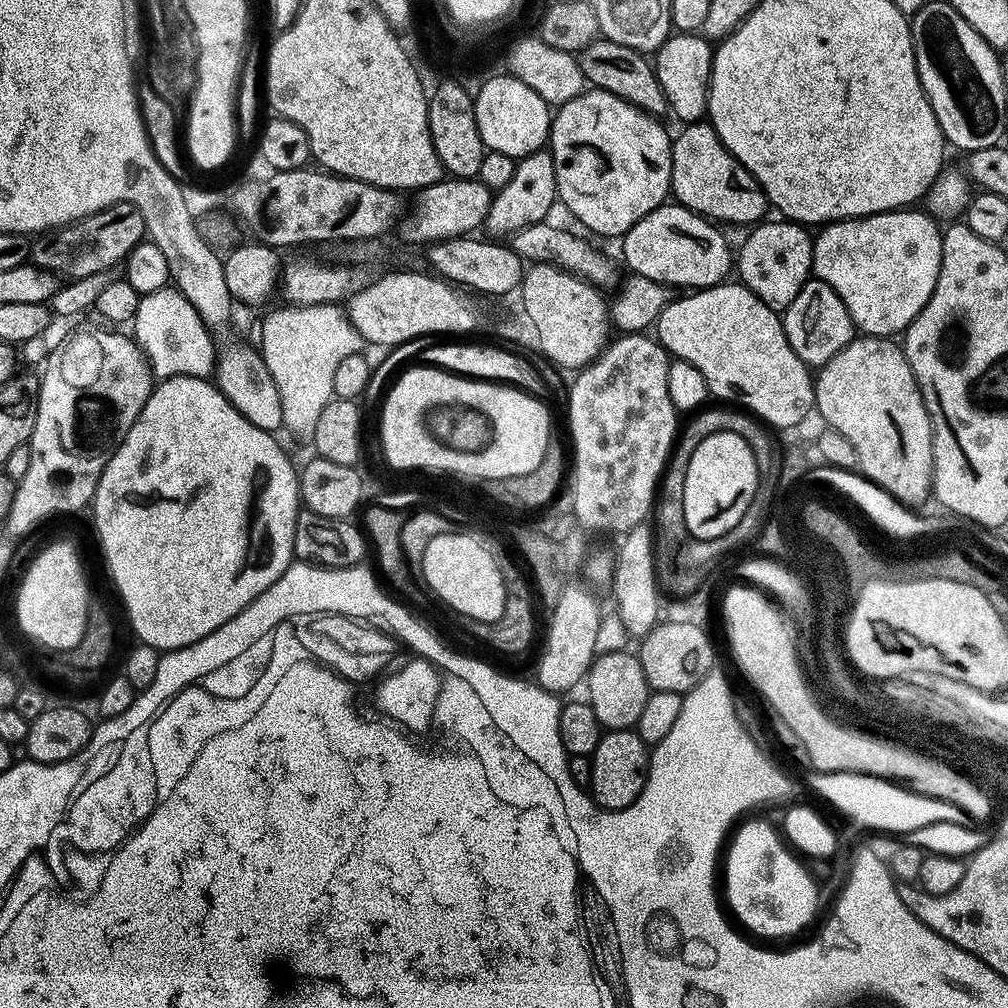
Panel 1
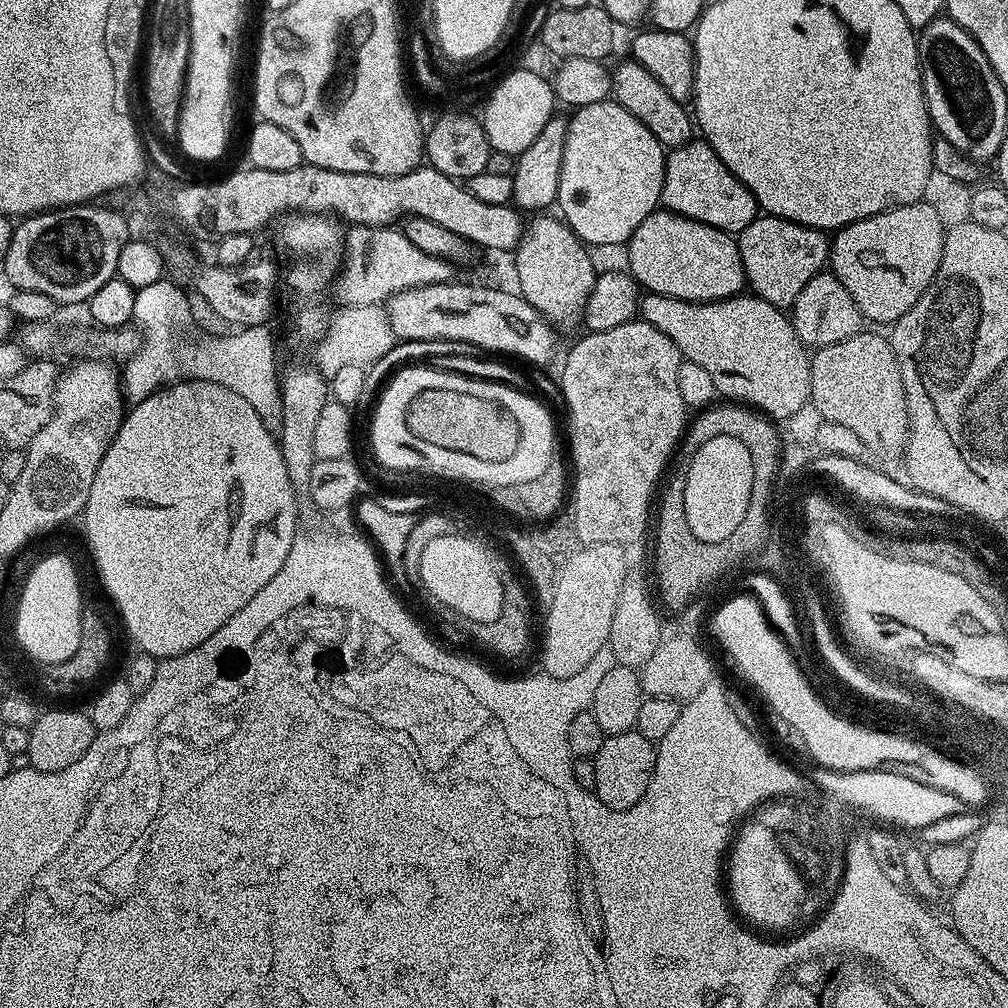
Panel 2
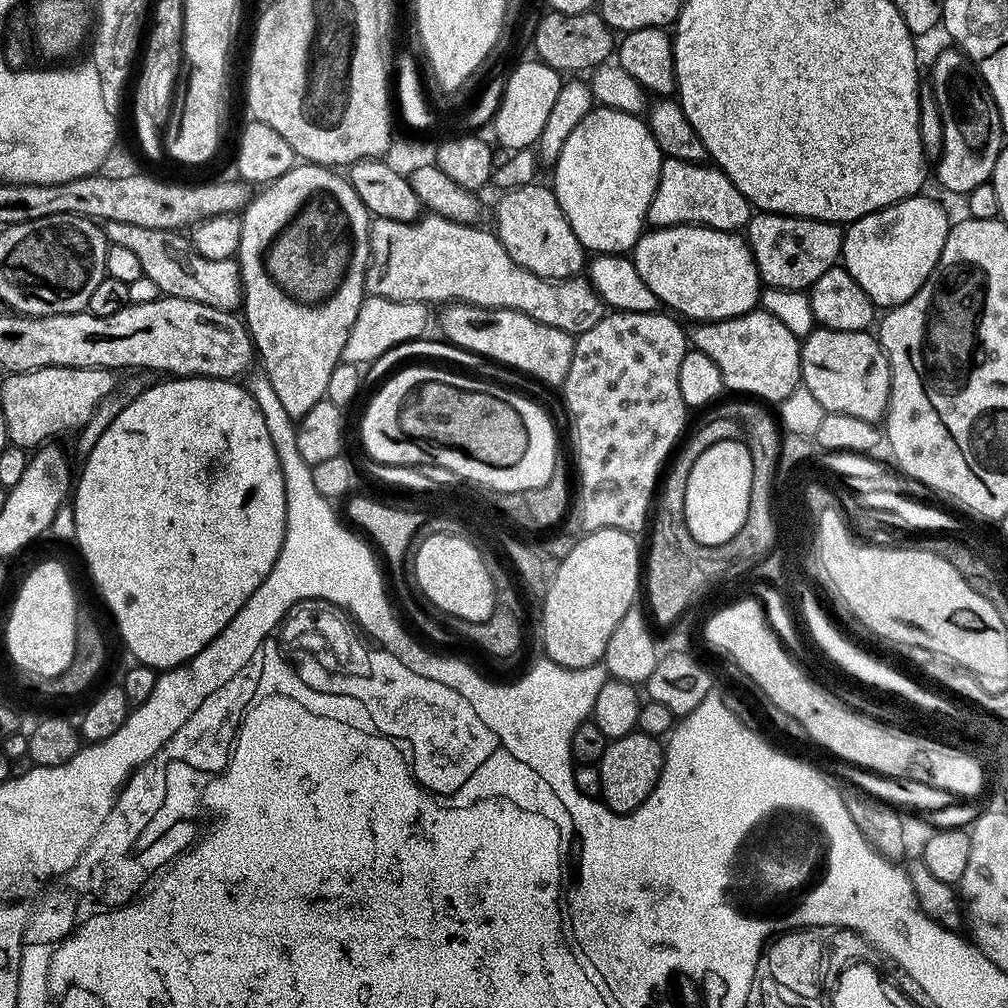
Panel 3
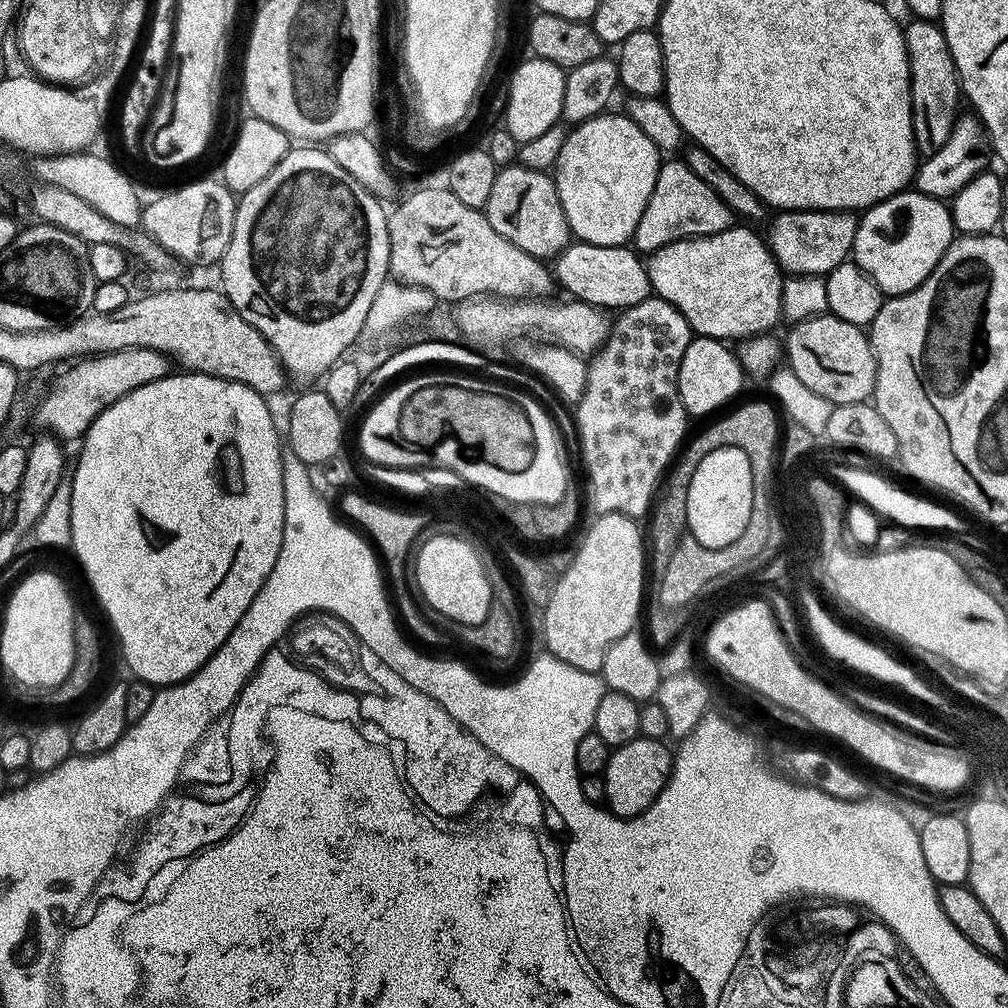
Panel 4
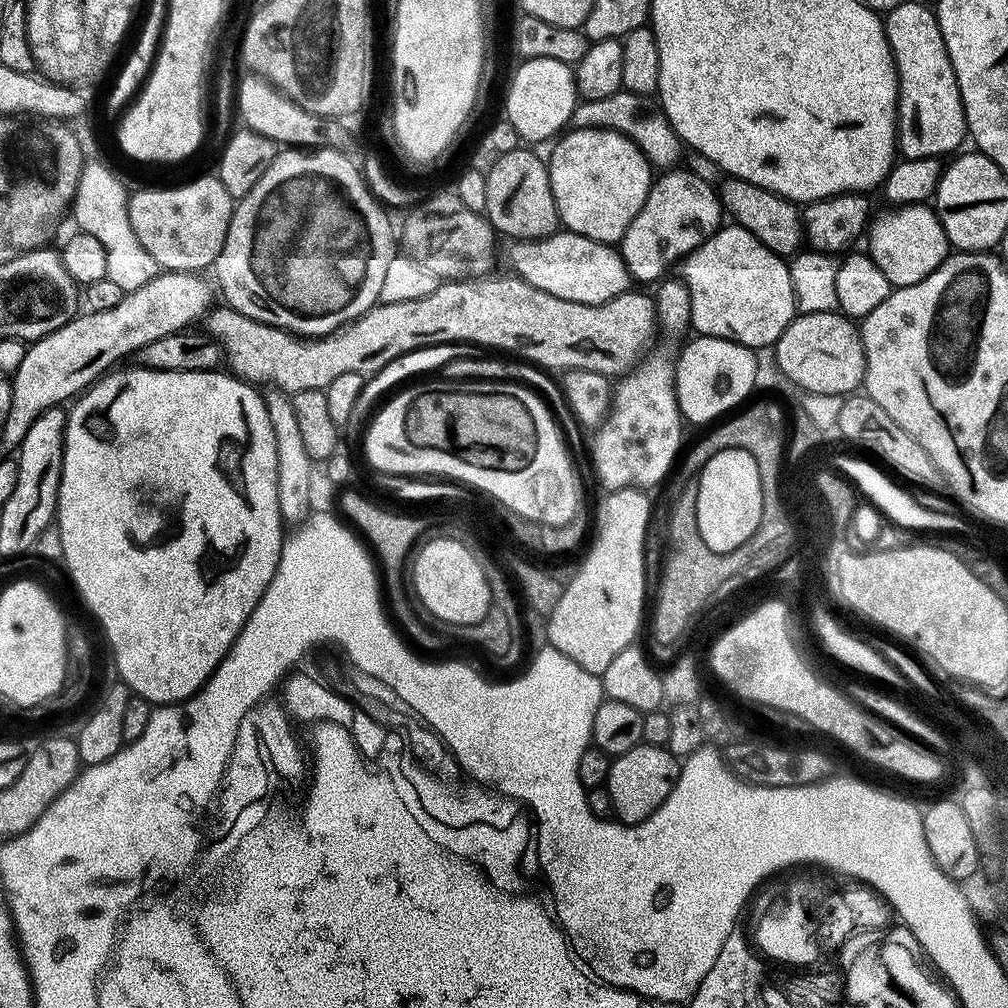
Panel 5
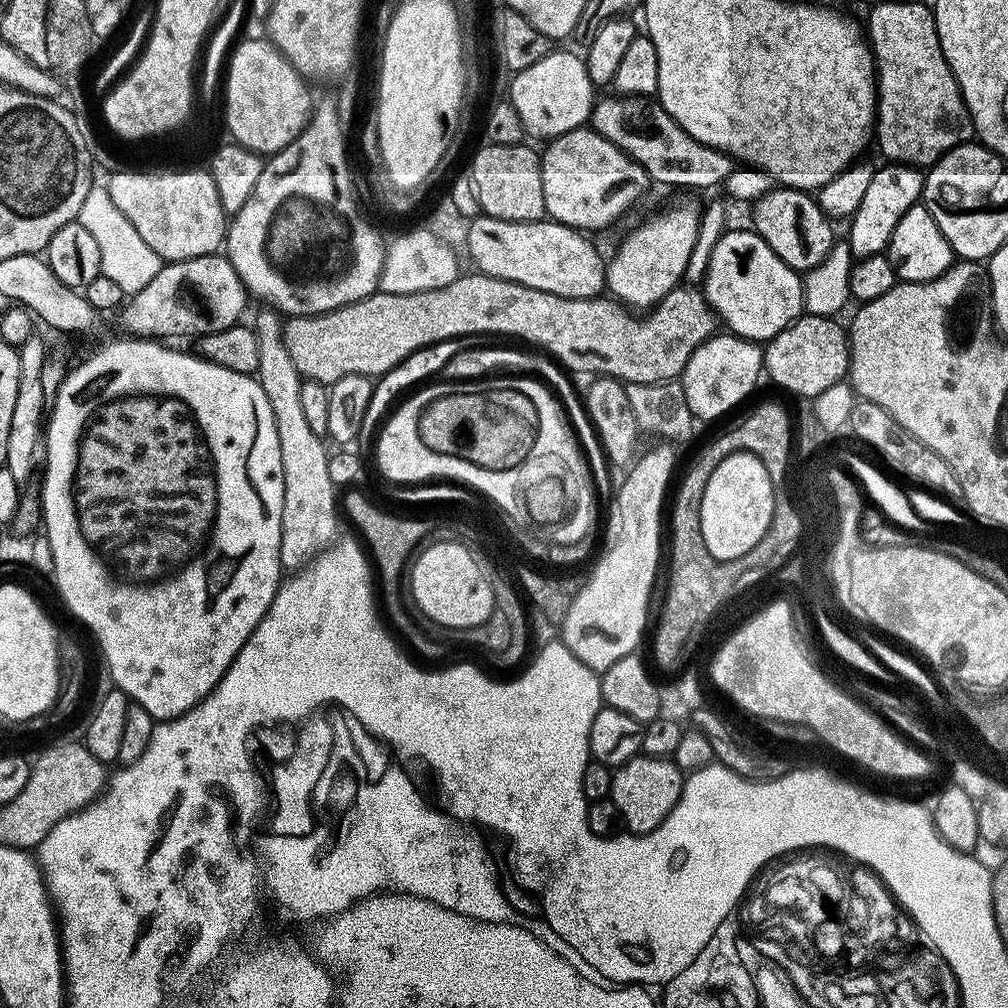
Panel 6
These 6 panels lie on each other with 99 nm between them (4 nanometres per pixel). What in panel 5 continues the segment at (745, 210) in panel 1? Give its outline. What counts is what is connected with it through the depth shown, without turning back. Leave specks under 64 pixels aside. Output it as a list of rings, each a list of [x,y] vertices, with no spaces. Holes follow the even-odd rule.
[[[680,166],[661,171],[653,179],[642,210],[638,210],[634,222],[630,222],[626,234],[618,241],[618,251],[633,281],[659,281],[672,263],[683,261],[698,245],[720,231],[720,216],[722,205],[711,183]]]

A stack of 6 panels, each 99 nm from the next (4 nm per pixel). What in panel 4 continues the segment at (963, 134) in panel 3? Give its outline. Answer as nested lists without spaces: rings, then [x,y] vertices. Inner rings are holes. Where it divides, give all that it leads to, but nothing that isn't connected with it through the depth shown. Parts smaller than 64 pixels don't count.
[[[975,114],[958,116],[951,121],[944,145],[935,154],[927,157],[916,169],[914,188],[923,196],[932,196],[936,200],[947,201],[956,196],[958,190],[966,186],[966,182],[970,182],[979,172],[989,167],[990,141],[987,130],[980,122],[980,117]]]

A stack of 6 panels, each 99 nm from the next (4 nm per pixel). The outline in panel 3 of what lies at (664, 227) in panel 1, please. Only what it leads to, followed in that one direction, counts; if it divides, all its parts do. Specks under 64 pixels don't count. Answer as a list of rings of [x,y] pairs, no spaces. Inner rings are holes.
[[[700,224],[652,228],[640,237],[630,253],[630,259],[642,282],[646,282],[646,286],[654,290],[661,305],[685,321],[729,320],[753,311],[761,303],[762,281],[747,239],[743,235],[723,232],[717,228],[704,228]]]

